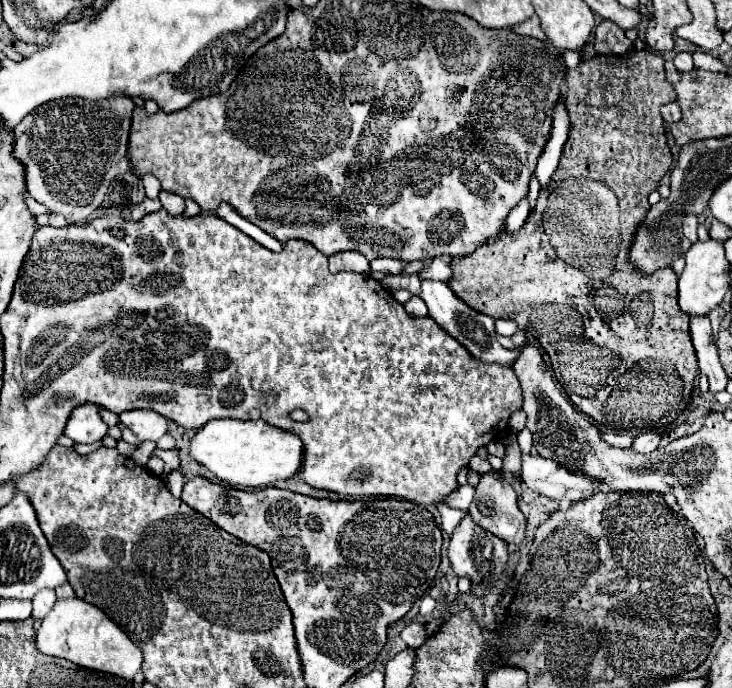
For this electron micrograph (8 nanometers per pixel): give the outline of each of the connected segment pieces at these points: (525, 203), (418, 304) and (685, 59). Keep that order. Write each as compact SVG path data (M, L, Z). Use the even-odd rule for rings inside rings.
M524 197L524 199L510 211L510 215L508 215L508 219L506 219L506 231L516 231L516 229L520 229L520 225L524 223L524 219L530 215L528 211L530 211L530 201L528 201L528 197Z
M412 297L410 301L406 301L406 303L404 303L404 309L406 309L412 317L424 317L424 315L428 315L426 303L424 303L420 297Z
M682 51L682 53L676 53L676 57L674 57L674 67L678 69L678 71L690 71L694 65L692 65L692 55L690 53L686 53L686 51Z

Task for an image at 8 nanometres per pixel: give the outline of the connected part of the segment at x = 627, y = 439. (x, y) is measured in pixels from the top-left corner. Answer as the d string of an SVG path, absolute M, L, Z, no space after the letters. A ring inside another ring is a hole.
M615 429L607 430L606 433L603 434L603 439L609 445L621 448L630 447L634 440L634 438L628 433L620 432Z

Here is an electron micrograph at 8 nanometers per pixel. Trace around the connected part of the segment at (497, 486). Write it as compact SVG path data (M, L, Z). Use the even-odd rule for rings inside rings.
M490 471L484 473L480 477L480 483L476 485L476 493L474 493L474 501L470 503L468 513L472 515L472 519L484 527L486 531L490 531L492 535L500 537L504 543L508 545L518 545L524 539L524 529L526 529L526 517L524 513L518 509L518 501L516 501L516 491L512 489L512 485L508 485L504 481L504 477L498 471Z

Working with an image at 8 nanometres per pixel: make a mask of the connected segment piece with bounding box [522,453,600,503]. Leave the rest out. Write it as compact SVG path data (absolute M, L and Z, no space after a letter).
M522 453L522 483L560 503L584 499L600 487L598 481L570 473L568 469L552 463L552 459L544 459L540 455L532 457L526 453Z

